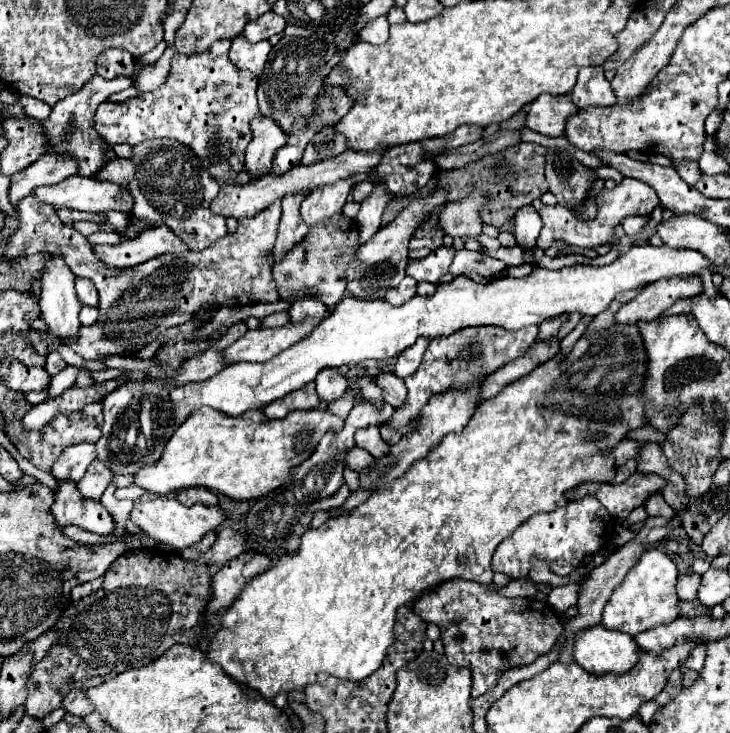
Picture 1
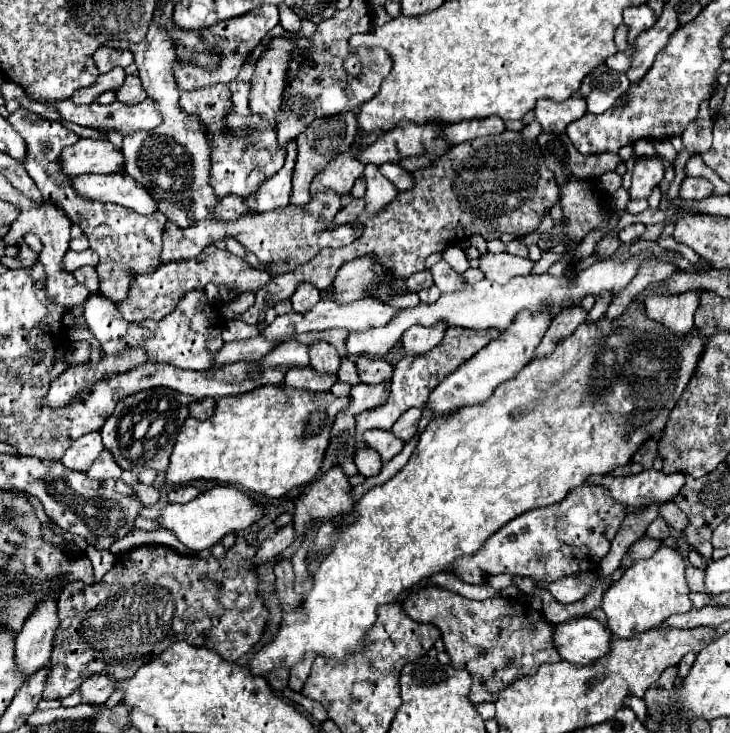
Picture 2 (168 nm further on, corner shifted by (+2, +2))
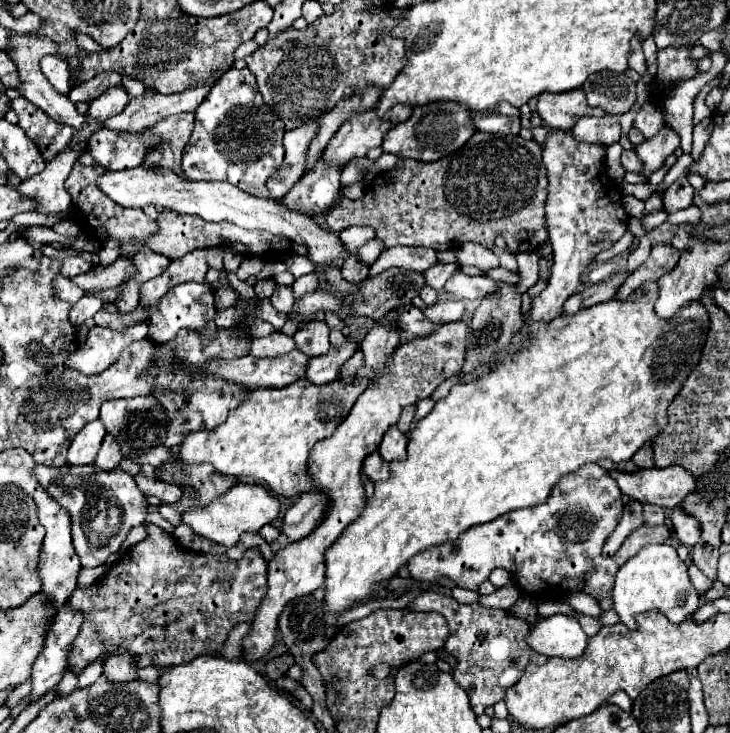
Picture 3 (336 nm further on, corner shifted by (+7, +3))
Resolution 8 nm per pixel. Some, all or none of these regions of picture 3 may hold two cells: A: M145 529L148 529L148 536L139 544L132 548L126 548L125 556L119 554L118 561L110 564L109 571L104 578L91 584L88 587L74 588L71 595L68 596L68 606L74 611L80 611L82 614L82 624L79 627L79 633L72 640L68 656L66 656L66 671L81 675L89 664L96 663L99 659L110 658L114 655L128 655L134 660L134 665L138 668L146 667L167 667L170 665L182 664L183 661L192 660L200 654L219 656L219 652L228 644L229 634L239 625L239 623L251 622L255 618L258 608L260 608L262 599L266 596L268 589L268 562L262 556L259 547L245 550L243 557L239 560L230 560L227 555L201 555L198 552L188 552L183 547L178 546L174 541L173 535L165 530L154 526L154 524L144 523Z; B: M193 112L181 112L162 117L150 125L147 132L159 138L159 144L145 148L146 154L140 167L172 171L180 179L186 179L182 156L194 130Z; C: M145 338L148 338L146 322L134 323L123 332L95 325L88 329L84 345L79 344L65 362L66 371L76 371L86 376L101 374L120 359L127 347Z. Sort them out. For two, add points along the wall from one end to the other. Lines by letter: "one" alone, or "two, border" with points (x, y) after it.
A: one
B: one
C: one

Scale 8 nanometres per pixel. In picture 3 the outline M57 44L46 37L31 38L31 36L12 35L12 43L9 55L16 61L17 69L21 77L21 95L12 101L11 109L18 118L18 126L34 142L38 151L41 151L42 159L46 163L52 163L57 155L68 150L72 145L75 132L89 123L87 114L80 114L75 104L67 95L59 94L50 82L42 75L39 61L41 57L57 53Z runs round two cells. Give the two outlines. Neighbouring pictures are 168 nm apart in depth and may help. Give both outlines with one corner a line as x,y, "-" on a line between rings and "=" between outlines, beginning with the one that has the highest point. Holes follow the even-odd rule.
12,35
12,43
10,47
9,55
12,56
13,61
16,61
17,69
20,71
21,77
21,95
25,99
29,100
32,104
35,104
42,112
49,115
53,120
57,120
61,124
67,125
75,129
80,130
89,123
90,117
87,114
80,114
75,108
75,104
67,97
67,95
59,94
50,82
46,81
45,76
42,75
39,61
41,57
57,53
57,44
54,44
50,39
46,37
31,38
31,36
19,36
=
23,96
12,101
11,109
17,115
18,126
41,151
46,163
52,163
57,155
71,147
76,132
72,127
53,120

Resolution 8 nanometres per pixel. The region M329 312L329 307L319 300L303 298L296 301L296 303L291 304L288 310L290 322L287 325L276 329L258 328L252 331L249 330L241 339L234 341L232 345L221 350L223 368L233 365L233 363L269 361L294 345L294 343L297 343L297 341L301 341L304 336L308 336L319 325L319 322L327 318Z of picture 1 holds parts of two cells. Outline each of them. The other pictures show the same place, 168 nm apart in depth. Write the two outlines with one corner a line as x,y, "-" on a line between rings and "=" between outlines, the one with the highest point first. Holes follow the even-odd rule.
312,298
300,299
291,304
288,310
292,324
303,323
307,319
317,319
318,322
321,322
324,318
327,318
329,312
329,307
326,304
=
307,319
299,324
288,322
282,328
249,330
241,339
221,350
223,368
233,363
269,361
308,336
318,325
317,319

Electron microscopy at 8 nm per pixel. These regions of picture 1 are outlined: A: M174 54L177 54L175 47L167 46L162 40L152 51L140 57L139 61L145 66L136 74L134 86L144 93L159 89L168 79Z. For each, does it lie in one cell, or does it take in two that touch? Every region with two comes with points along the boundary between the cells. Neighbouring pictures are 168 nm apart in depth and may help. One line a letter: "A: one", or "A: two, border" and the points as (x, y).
A: two, border (166, 45), (163, 53), (153, 62), (144, 64)

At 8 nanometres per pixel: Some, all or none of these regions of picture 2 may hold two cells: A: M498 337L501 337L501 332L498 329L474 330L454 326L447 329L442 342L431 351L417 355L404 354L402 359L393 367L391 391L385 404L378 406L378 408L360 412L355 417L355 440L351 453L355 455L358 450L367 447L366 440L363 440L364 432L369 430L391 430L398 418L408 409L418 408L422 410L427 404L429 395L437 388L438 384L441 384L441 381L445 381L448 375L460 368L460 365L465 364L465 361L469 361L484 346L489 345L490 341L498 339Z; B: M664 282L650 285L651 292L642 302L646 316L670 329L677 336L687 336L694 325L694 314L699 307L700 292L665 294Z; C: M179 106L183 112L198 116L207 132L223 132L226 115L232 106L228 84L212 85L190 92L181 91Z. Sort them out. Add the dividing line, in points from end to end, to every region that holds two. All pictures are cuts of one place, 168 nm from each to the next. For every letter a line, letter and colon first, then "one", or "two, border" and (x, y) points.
A: one
B: one
C: one

